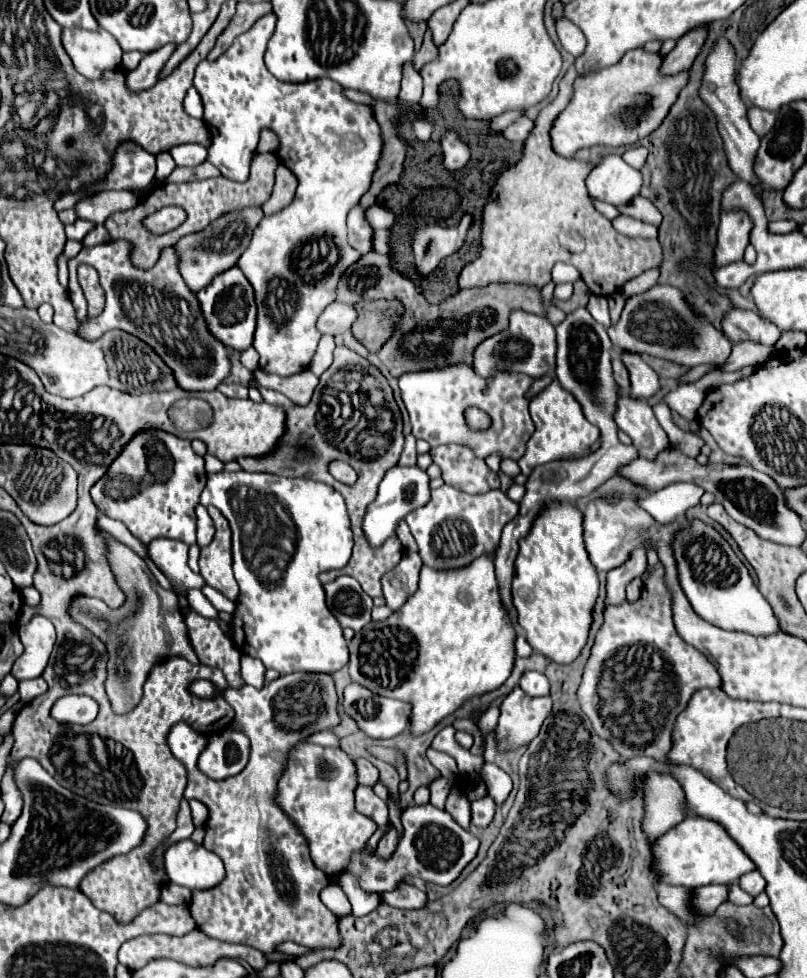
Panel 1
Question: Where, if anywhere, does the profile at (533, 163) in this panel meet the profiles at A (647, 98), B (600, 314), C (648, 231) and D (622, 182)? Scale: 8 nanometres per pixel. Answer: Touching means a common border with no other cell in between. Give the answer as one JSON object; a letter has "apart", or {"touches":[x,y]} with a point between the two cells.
{"A":{"touches":[554,122]},"B":{"touches":[599,295]},"C":{"touches":[629,235]},"D":{"touches":[585,183]}}

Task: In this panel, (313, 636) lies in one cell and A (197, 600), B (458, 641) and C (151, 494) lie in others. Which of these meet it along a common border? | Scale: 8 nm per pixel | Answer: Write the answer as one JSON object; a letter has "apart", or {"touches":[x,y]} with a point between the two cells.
{"A":{"touches":[228,629]},"B":{"touches":[349,653]},"C":{"touches":[203,489]}}

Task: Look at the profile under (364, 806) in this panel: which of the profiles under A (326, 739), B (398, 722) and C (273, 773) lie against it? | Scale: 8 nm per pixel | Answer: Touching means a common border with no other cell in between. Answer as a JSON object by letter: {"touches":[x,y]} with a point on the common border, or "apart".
{"A":"apart","B":"apart","C":"apart"}

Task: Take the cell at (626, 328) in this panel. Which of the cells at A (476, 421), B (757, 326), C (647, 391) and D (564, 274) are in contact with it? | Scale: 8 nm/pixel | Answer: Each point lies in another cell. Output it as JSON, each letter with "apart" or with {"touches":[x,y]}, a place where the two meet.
{"A":"apart","B":{"touches":[727,338]},"C":{"touches":[630,353]},"D":"apart"}

